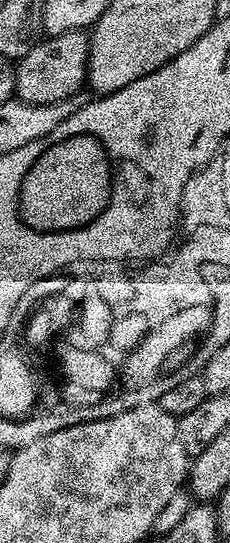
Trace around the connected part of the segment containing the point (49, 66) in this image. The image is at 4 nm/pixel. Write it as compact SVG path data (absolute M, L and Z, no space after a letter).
M72 30L34 41L33 46L16 63L16 97L27 104L55 104L67 100L73 94L82 93L86 85L89 34L85 30Z

